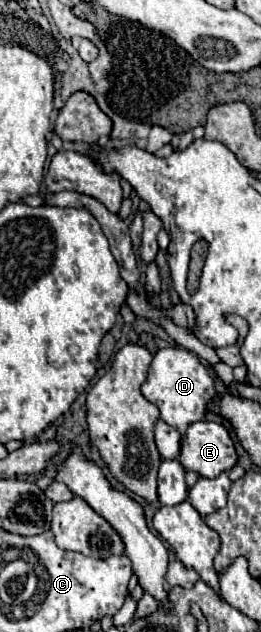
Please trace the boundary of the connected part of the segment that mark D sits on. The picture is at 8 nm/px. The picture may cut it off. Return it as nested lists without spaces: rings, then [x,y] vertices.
[[[165,347],[159,349],[149,365],[147,379],[141,385],[143,397],[157,405],[161,411],[161,419],[175,427],[181,435],[185,435],[187,427],[195,421],[201,421],[207,411],[207,403],[215,397],[215,381],[209,375],[207,367],[199,361],[199,357],[183,347]]]

